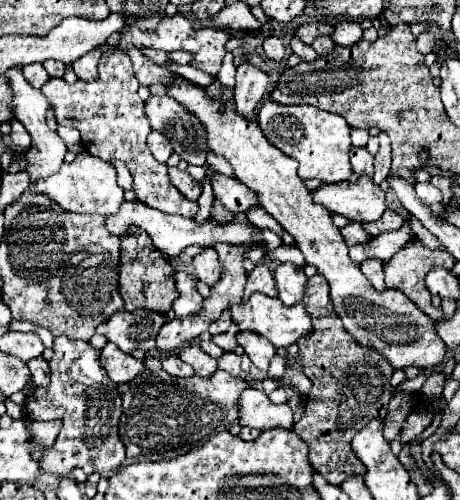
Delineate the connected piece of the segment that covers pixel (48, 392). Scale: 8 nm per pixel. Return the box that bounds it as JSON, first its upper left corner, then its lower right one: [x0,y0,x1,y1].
[25,336,125,476]

